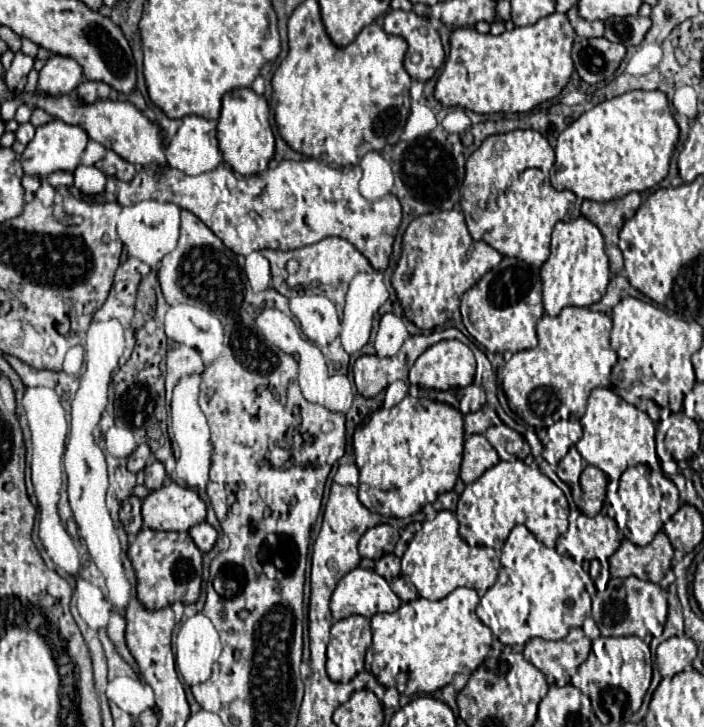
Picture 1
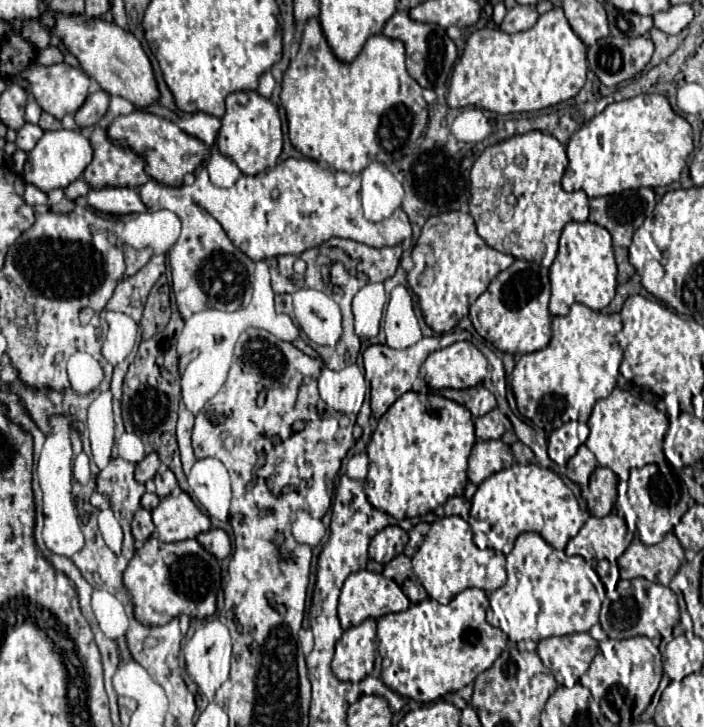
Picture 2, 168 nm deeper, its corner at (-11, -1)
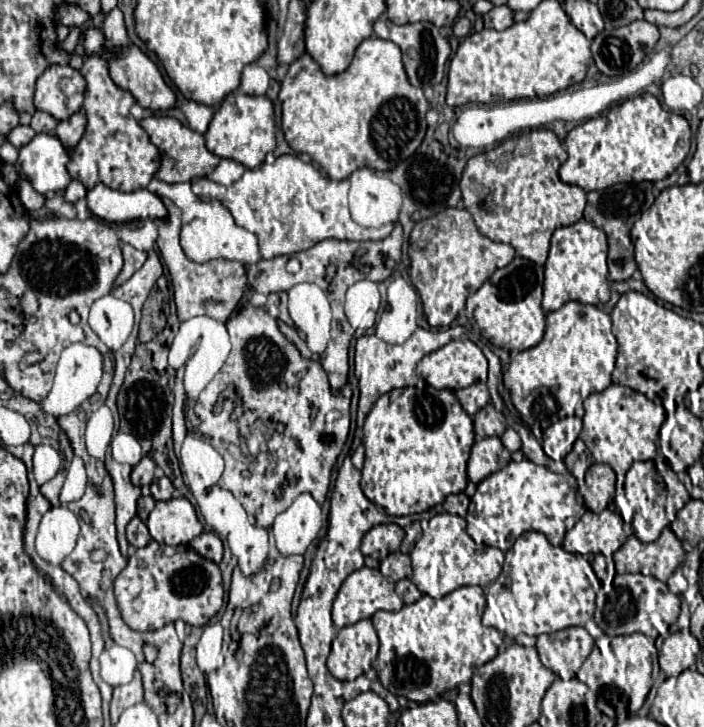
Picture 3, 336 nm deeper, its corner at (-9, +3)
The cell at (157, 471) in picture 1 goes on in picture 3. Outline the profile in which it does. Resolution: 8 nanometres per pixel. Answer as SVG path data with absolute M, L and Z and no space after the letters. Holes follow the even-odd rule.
M166 475L162 479L154 479L152 485L150 485L150 489L152 489L152 497L156 501L166 501L174 493L174 485L172 485L172 481Z

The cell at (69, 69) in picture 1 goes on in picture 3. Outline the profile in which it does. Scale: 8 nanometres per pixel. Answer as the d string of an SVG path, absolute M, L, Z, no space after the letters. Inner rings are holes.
M50 65L36 81L34 105L64 121L76 113L84 103L86 81L78 69L70 65Z

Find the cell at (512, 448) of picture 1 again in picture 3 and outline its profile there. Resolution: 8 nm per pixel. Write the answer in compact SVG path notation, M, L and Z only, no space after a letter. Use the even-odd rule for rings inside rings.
M506 429L500 439L502 439L502 443L504 443L504 447L506 447L508 451L518 451L518 449L522 447L520 437L518 437L518 433L516 433L514 429Z

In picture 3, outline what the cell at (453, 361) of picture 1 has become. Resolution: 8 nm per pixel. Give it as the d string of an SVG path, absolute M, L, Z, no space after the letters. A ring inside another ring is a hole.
M460 337L460 339L450 341L444 347L440 347L438 351L432 351L426 357L422 357L422 361L416 367L416 373L420 377L424 377L426 383L432 385L434 389L458 391L458 389L464 389L466 385L472 385L474 381L486 379L488 374L488 361L484 357L484 353L480 351L478 345L474 345L468 337Z

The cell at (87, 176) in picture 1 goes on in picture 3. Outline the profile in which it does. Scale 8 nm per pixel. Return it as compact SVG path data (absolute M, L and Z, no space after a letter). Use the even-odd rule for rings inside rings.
M98 183L94 189L86 195L88 209L108 221L108 223L122 223L132 219L156 219L166 217L166 207L162 199L148 189L136 189L130 193L114 191L102 183Z

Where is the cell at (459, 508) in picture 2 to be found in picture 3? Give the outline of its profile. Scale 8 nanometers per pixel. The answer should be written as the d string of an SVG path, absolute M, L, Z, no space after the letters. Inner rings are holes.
M463 492L458 493L458 495L448 495L446 501L444 501L444 511L446 511L446 513L454 513L454 515L464 517L466 511L468 511L469 503L470 498L466 497Z

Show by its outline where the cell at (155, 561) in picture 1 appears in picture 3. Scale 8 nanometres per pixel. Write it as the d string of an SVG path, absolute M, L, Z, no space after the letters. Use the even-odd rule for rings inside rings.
M152 539L128 557L128 565L114 579L114 595L124 621L136 631L154 631L178 619L202 627L222 607L222 573L214 561L204 559L190 545L164 545Z

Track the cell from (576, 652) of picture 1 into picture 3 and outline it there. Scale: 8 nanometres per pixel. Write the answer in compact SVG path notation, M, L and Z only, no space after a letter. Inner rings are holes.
M568 627L550 635L540 635L536 649L544 667L562 679L576 677L594 647L594 639L584 627Z

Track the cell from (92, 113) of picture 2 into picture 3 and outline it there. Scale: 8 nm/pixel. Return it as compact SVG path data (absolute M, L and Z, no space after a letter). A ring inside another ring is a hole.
M80 109L80 111L74 113L70 119L58 123L56 135L62 137L62 143L64 143L64 145L74 147L74 145L82 139L84 129L86 129L86 111Z

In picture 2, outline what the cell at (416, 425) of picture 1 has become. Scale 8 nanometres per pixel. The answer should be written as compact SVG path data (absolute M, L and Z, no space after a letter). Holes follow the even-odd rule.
M408 391L402 397L398 397L388 411L378 419L376 429L372 433L372 441L368 445L368 459L370 459L370 471L366 477L366 495L368 501L396 517L396 519L406 519L406 517L420 517L436 509L438 505L444 505L448 497L454 495L464 495L468 477L468 455L470 449L474 447L476 441L474 421L468 409L462 405L456 405L456 401L448 401L442 395L422 395Z

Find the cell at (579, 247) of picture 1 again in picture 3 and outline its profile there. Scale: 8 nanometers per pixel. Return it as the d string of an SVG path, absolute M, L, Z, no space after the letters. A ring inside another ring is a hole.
M580 219L574 225L558 227L552 235L550 255L544 265L544 301L542 309L546 313L558 311L568 301L604 305L610 299L608 283L608 239L602 229L590 221Z

